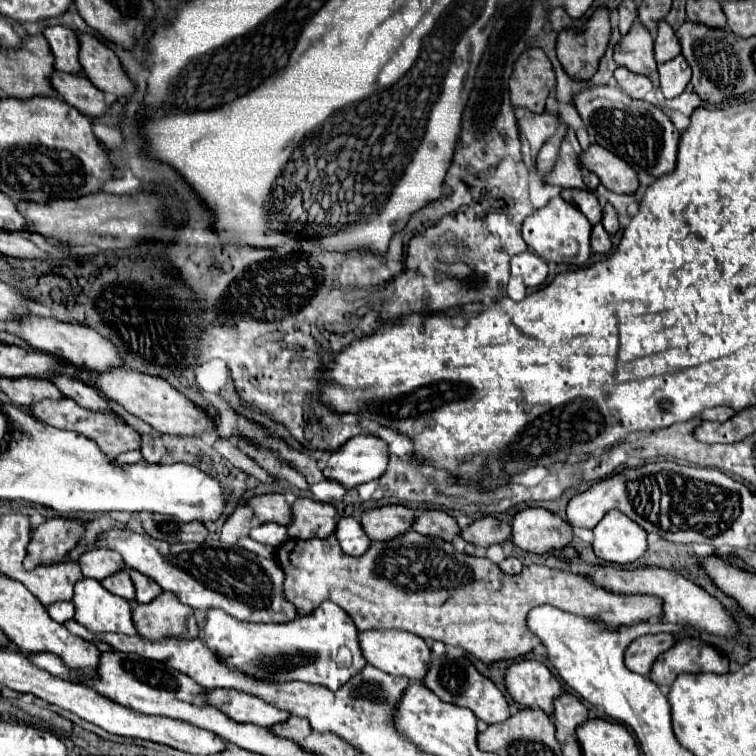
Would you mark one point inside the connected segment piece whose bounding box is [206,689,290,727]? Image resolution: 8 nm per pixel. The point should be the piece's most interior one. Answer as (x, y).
(243, 708)

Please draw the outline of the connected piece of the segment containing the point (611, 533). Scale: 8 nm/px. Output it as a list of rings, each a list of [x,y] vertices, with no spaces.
[[[608,511],[602,523],[594,527],[592,545],[596,557],[606,563],[634,563],[646,551],[646,531],[620,511]]]

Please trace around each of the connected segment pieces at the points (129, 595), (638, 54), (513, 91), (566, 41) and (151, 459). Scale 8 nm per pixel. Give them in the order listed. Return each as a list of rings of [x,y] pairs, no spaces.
[[[122,569],[122,571],[118,571],[118,573],[110,575],[110,577],[106,577],[106,579],[102,581],[102,585],[104,585],[110,593],[120,595],[120,597],[124,597],[126,601],[134,599],[134,585],[132,585],[130,575],[128,575],[126,569]]]
[[[636,19],[628,35],[620,39],[620,45],[614,47],[614,61],[622,67],[628,67],[634,73],[650,75],[656,69],[654,61],[654,39],[650,31]]]
[[[530,47],[514,63],[510,77],[510,101],[516,107],[542,113],[546,107],[548,91],[554,83],[556,77],[546,53],[538,47]]]
[[[598,7],[586,21],[582,31],[562,29],[558,33],[556,49],[558,61],[574,79],[590,79],[606,51],[610,39],[610,13]]]
[[[142,435],[142,457],[148,463],[160,463],[166,455],[166,447],[162,439],[154,439],[150,435]]]

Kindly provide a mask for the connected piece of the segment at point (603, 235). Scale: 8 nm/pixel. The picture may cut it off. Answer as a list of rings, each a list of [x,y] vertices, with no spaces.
[[[598,223],[598,225],[592,227],[592,249],[596,253],[610,253],[610,249],[612,249],[610,235],[604,231],[602,223]]]

